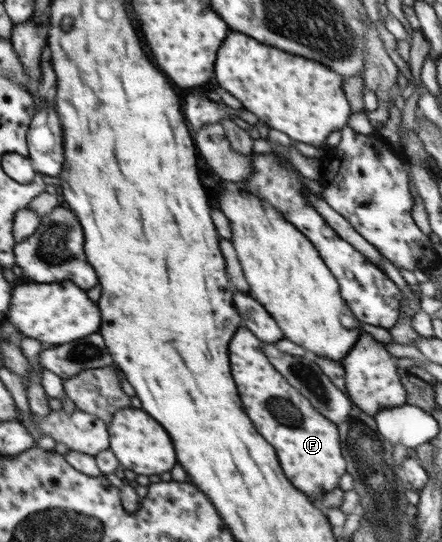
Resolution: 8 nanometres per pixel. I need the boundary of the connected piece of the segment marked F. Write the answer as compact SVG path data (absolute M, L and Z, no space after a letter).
M241 327L230 340L232 376L244 410L257 432L276 448L280 466L292 484L312 496L312 502L319 505L321 496L338 487L340 477L347 472L339 430L272 367L261 346L262 342L245 327Z

